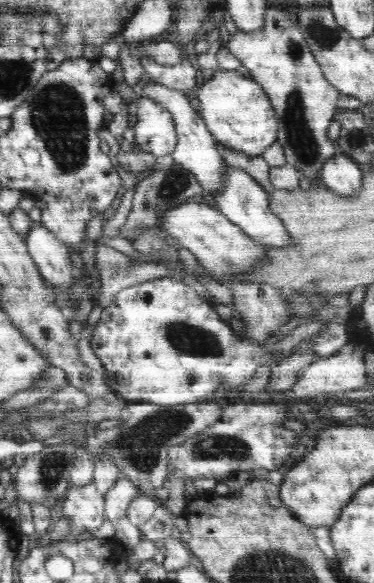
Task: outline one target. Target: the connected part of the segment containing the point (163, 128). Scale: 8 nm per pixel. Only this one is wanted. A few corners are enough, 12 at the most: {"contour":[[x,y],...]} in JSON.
{"contour":[[139,100],[135,143],[154,156],[172,155],[174,121]]}

